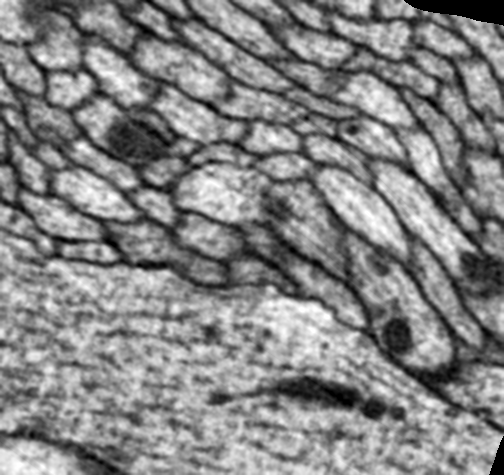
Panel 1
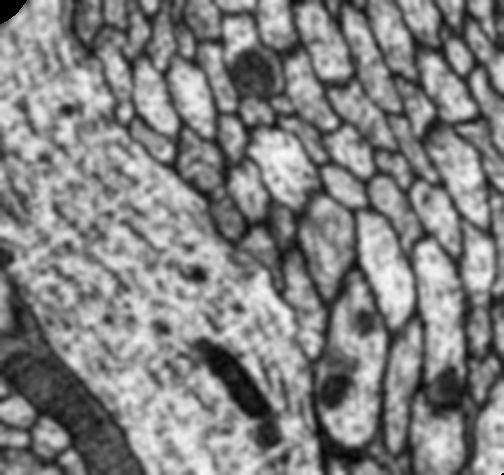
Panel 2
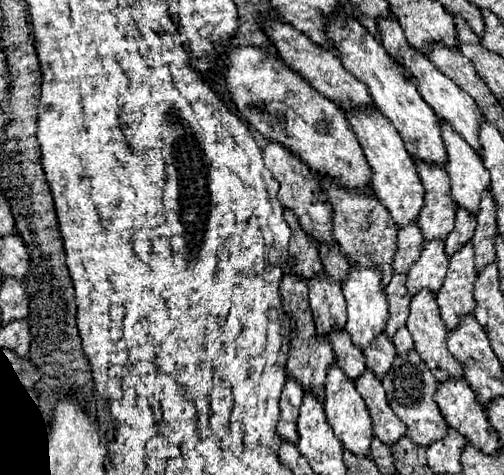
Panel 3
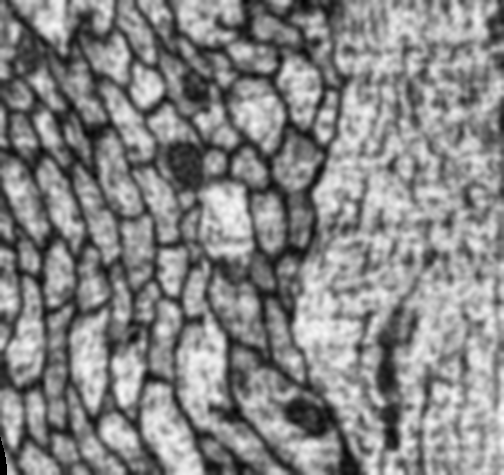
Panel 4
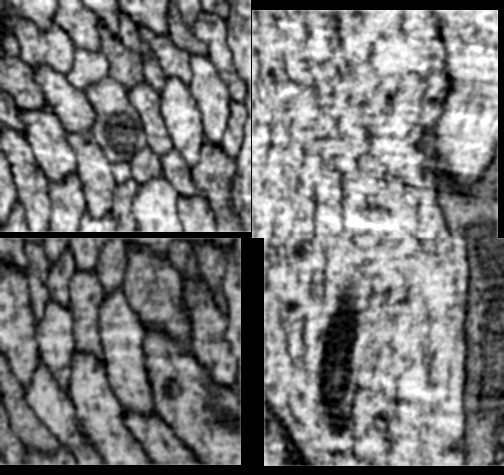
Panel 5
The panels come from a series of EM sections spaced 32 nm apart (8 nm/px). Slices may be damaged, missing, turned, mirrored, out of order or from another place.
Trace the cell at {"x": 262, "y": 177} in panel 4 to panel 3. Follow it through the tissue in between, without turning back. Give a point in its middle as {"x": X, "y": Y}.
{"x": 350, "y": 358}

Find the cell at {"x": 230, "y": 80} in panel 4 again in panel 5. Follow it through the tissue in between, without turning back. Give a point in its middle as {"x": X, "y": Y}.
{"x": 153, "y": 71}

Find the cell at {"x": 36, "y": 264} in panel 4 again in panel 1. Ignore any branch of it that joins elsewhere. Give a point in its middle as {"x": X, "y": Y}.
{"x": 309, "y": 16}

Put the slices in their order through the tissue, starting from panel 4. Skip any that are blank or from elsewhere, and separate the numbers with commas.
4, 1, 2, 5, 3

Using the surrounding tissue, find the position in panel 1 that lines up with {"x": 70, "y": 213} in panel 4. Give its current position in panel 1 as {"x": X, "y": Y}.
{"x": 248, "y": 39}

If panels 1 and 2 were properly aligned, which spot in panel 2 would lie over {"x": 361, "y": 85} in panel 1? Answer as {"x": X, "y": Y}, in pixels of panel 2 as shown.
{"x": 460, "y": 159}

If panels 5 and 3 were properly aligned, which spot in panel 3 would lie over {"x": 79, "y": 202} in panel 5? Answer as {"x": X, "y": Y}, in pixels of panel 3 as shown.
{"x": 442, "y": 297}

